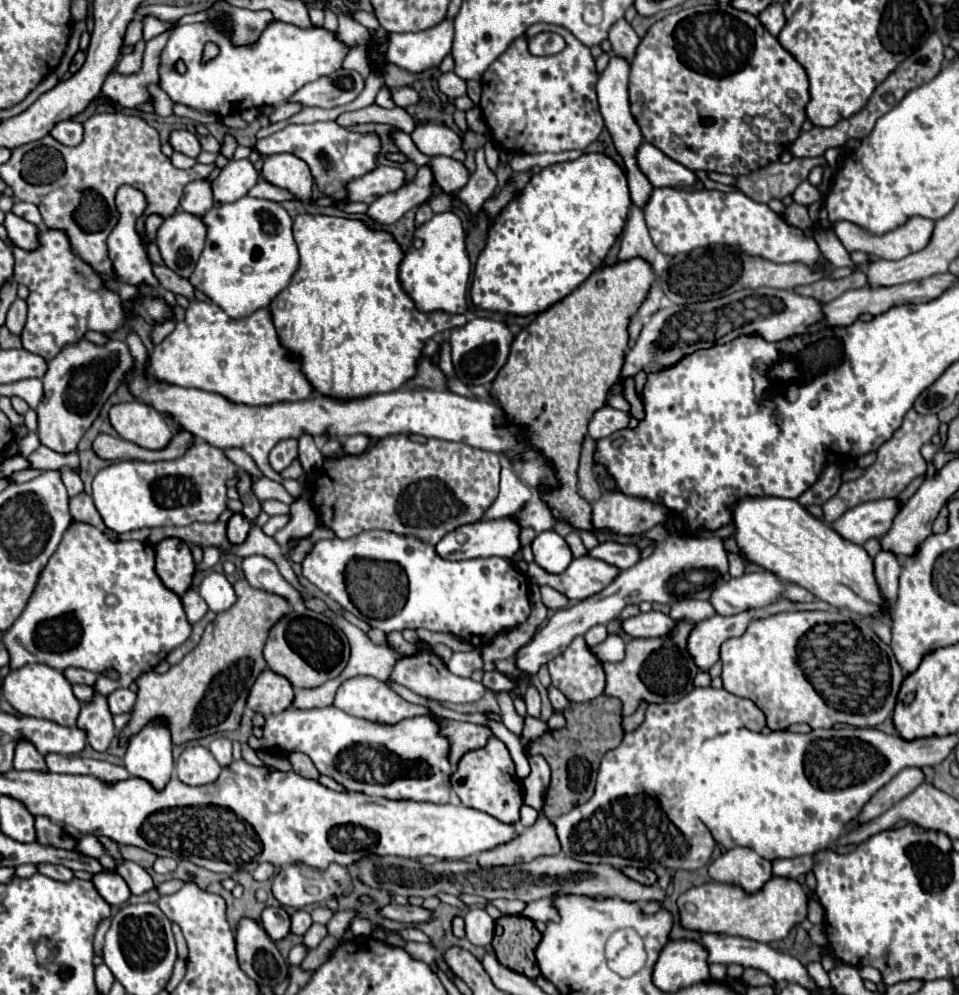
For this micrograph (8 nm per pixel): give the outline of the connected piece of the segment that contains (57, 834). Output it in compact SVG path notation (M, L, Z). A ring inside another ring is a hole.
M37 817L35 821L35 829L37 829L37 841L43 845L51 845L51 847L59 847L59 849L73 849L75 847L75 839L63 833L63 827L53 823L47 817Z

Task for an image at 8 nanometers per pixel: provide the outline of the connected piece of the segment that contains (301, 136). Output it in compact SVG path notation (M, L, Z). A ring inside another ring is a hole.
M335 121L311 123L311 125L289 125L261 141L257 141L257 151L265 157L277 153L291 153L303 159L315 179L317 189L335 201L337 207L345 207L349 203L347 183L355 177L363 177L365 173L377 167L381 155L381 139L377 133L355 133L349 131Z

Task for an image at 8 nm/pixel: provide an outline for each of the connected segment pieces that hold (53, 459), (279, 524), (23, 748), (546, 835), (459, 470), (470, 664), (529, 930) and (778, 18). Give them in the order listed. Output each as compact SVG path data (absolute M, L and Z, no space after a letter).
M41 445L37 451L33 451L27 461L31 463L31 469L39 469L39 471L49 471L49 469L61 469L63 465L77 469L79 467L79 457L77 453L71 455L59 455L55 451L51 451L49 447Z
M290 514L280 517L270 517L269 521L262 527L263 532L268 536L273 536L279 529L284 527L290 520Z
M19 741L17 749L15 749L15 769L21 771L43 771L49 773L45 757L39 755L39 751L29 743L29 741Z
M541 813L533 827L525 827L513 841L499 845L497 849L479 853L479 865L483 869L499 865L517 865L533 861L539 855L557 855L561 851L553 823Z
M393 435L393 437L381 439L377 443L377 447L373 447L369 453L365 453L361 457L347 455L343 459L335 459L335 461L329 461L327 459L323 463L321 471L319 471L319 477L317 477L315 485L313 485L313 499L311 499L311 503L313 503L313 507L319 513L321 525L333 529L335 535L341 537L341 539L353 537L353 535L363 533L363 531L369 531L369 529L385 529L385 531L395 531L395 533L401 533L401 535L417 535L425 543L437 545L437 541L441 541L441 537L445 537L449 531L455 531L457 527L461 527L465 523L481 521L485 509L497 499L497 493L499 493L499 471L501 471L501 459L499 459L497 453L475 449L475 447L465 445L465 443L453 443L453 441L441 441L441 439L427 439L425 443L415 443L415 441L407 439L407 435Z
M480 648L465 653L453 653L451 661L448 662L448 669L459 677L471 677L474 671L483 669L482 652Z
M503 915L495 919L493 949L501 965L523 973L531 979L539 975L535 961L535 947L541 941L541 933L529 917Z
M779 3L769 5L765 11L759 13L759 21L763 23L765 29L769 29L769 33L773 33L775 37L779 35L779 31L785 25L785 15L783 15L783 7Z

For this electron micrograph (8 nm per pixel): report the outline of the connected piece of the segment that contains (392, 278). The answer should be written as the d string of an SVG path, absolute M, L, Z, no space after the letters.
M297 215L293 221L293 233L301 263L287 289L271 303L271 315L281 345L287 349L291 359L299 361L301 373L307 377L315 393L339 401L351 401L395 391L415 377L417 361L427 339L467 323L465 315L437 311L421 313L415 307L397 277L403 251L387 231L369 231L357 219Z

